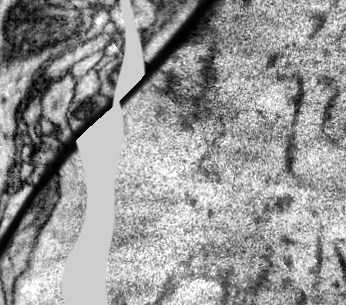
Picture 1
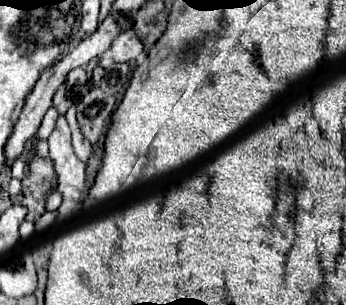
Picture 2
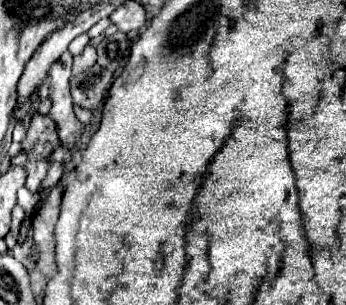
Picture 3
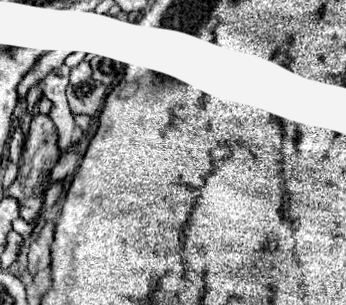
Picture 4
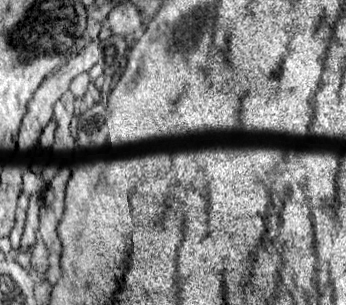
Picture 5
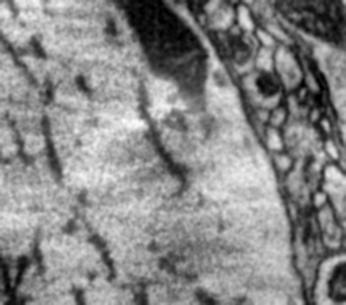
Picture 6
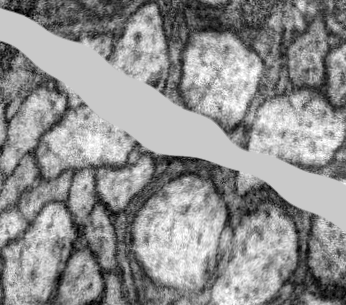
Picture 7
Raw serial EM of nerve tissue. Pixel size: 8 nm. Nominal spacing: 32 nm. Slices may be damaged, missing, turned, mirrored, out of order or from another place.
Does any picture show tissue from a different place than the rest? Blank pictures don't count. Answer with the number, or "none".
7

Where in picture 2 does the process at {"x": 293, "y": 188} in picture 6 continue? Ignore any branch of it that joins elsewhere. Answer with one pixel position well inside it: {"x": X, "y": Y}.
{"x": 42, "y": 182}

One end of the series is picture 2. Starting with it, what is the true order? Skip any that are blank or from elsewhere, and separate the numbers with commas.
2, 5, 3, 4, 1, 6

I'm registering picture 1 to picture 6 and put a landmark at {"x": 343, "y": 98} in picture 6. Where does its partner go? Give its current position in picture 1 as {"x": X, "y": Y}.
{"x": 1, "y": 125}

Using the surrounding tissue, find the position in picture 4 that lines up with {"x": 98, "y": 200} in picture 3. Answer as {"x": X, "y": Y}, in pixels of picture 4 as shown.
{"x": 96, "y": 212}

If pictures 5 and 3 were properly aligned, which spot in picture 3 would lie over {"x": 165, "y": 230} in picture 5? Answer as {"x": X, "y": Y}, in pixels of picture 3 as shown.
{"x": 167, "y": 265}

